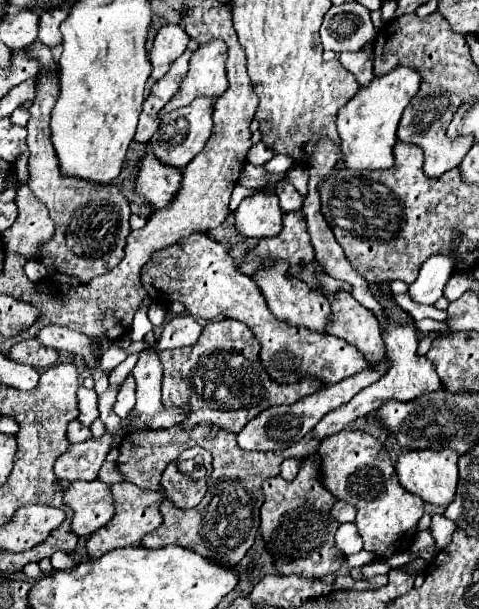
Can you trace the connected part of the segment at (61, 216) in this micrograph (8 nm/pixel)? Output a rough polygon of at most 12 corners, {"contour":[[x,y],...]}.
{"contour":[[41,42],[29,108],[29,188],[55,220],[37,254],[79,284],[123,260],[129,202],[63,176],[49,114],[59,78]]}

